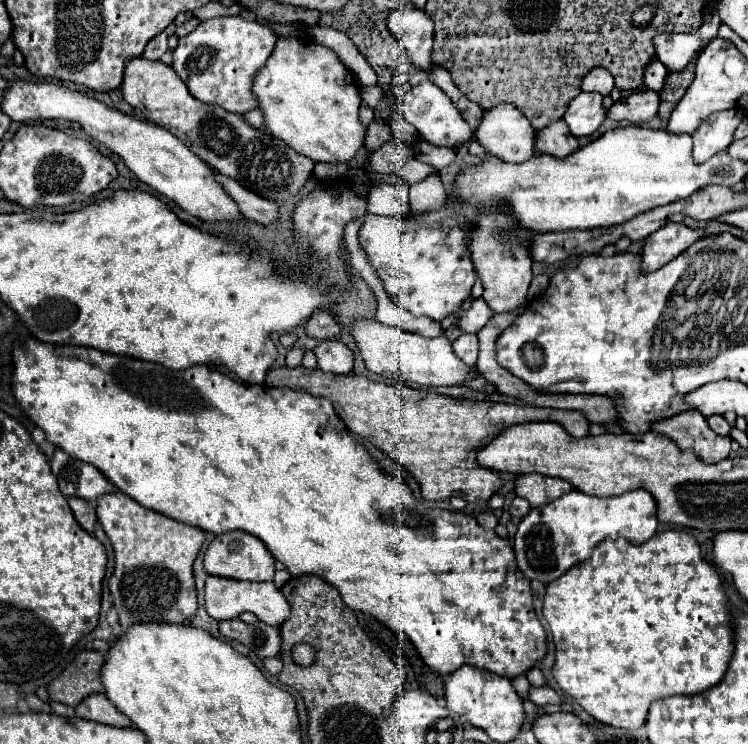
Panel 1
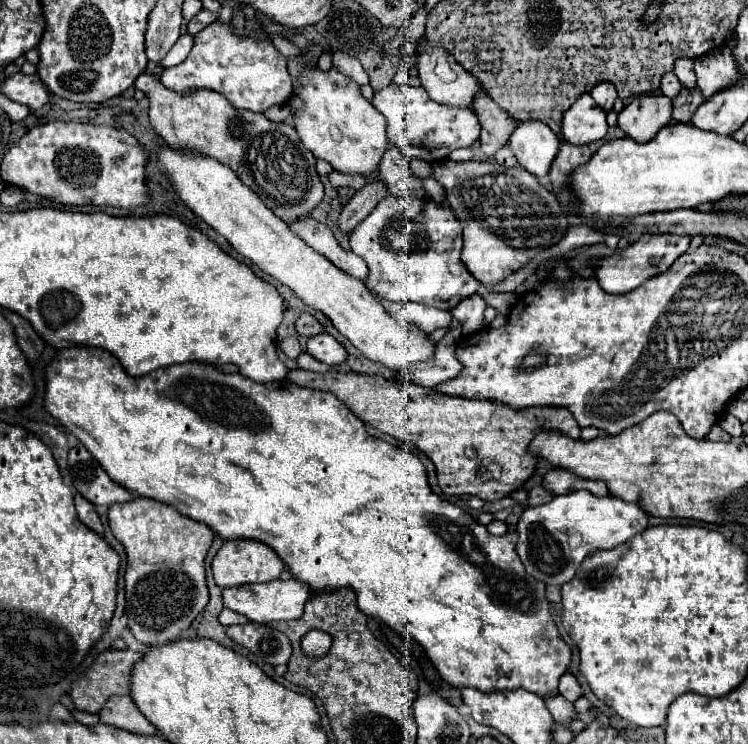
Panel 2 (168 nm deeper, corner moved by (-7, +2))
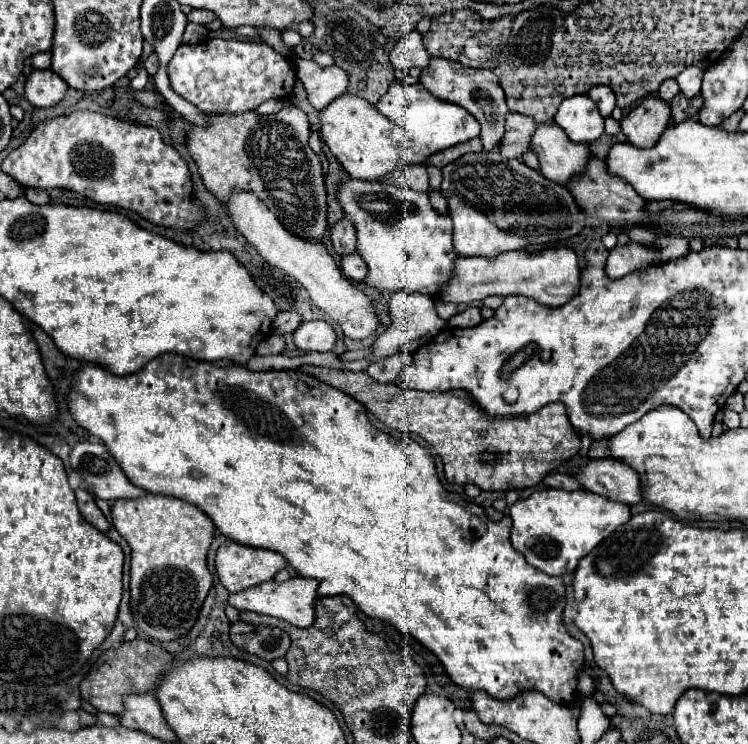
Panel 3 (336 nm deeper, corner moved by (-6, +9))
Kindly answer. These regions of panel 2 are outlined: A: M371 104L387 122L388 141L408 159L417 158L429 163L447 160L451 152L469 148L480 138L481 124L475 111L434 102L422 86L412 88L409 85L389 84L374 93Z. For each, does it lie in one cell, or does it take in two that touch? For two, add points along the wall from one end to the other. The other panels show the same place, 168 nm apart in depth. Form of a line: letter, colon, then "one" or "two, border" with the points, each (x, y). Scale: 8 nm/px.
A: one

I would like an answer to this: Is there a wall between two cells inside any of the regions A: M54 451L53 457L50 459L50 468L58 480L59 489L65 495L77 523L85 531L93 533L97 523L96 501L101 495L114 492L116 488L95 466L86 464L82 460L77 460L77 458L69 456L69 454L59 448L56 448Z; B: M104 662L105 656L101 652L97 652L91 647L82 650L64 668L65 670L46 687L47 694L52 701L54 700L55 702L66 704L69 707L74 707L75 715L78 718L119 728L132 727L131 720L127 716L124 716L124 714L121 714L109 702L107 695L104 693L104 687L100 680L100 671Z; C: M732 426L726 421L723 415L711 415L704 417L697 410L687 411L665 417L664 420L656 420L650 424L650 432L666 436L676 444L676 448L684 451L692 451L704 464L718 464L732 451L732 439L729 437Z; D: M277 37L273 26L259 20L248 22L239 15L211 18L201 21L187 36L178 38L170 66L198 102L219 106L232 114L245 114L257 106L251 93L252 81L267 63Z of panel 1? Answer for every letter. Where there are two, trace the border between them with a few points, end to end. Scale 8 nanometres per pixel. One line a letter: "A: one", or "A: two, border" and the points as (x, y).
A: two, border (66, 497), (81, 497), (94, 504)
B: two, border (103, 691), (87, 695), (74, 707)
C: two, border (706, 417), (706, 423), (713, 431), (722, 435), (728, 435)
D: one

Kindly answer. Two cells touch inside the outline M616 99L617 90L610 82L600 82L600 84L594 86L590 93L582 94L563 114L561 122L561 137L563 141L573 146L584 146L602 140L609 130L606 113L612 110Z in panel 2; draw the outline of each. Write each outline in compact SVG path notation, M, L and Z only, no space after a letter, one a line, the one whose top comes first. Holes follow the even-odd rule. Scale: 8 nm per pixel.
M600 82L591 90L590 96L603 113L609 113L617 99L617 90L610 82Z
M590 93L582 94L563 114L563 141L573 146L584 146L602 140L609 130L606 116L607 114L595 105Z

